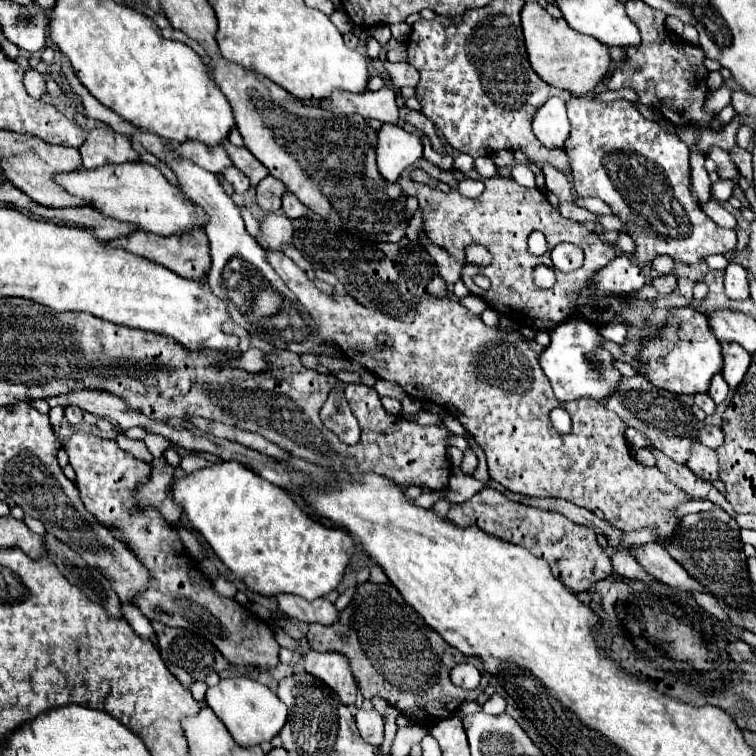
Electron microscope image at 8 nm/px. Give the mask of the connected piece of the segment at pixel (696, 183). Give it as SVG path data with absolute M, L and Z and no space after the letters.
M690 151L690 169L691 195L694 195L694 199L703 205L706 199L710 199L710 179L704 169L704 155Z

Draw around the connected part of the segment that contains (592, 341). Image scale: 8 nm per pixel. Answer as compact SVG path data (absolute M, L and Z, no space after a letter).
M568 319L568 323L554 327L550 331L550 345L540 353L540 365L548 375L558 401L574 401L580 397L596 401L606 399L622 379L612 367L612 361L612 355L598 343L598 329L586 319Z

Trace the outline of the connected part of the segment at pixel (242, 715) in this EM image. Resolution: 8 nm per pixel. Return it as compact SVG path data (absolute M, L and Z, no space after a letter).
M228 677L220 679L216 687L210 687L206 693L208 707L224 721L232 739L242 745L260 745L262 741L270 741L286 723L286 705L272 693L266 685L252 681L248 677Z

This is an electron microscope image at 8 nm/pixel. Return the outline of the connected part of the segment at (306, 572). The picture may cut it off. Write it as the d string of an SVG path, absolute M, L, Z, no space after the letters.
M224 461L176 479L174 499L186 511L194 529L202 533L236 579L266 597L290 593L308 601L318 599L338 587L344 577L344 569L354 555L354 539L350 533L336 527L324 527L322 523L314 521L284 489L260 479L260 475L252 475L252 471L248 471L248 467L240 467L240 463Z

